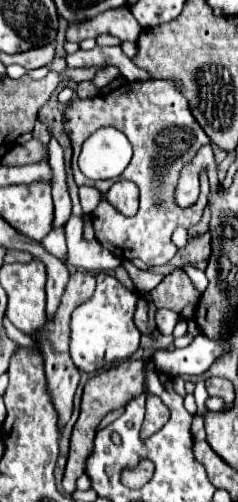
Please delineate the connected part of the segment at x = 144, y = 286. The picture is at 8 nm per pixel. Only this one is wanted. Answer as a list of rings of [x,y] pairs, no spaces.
[[[130,267],[130,275],[136,289],[142,289],[142,291],[152,291],[166,277],[166,275],[152,275],[150,271],[142,271],[136,267]]]

